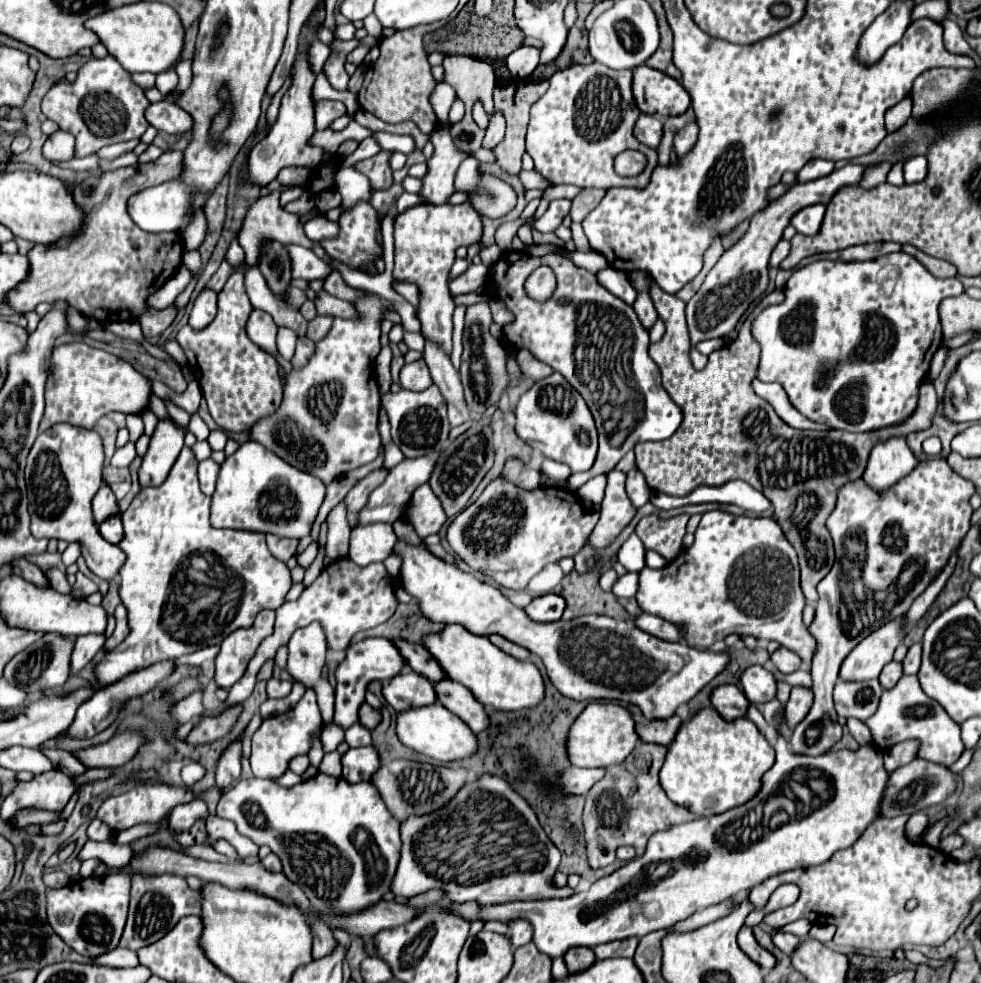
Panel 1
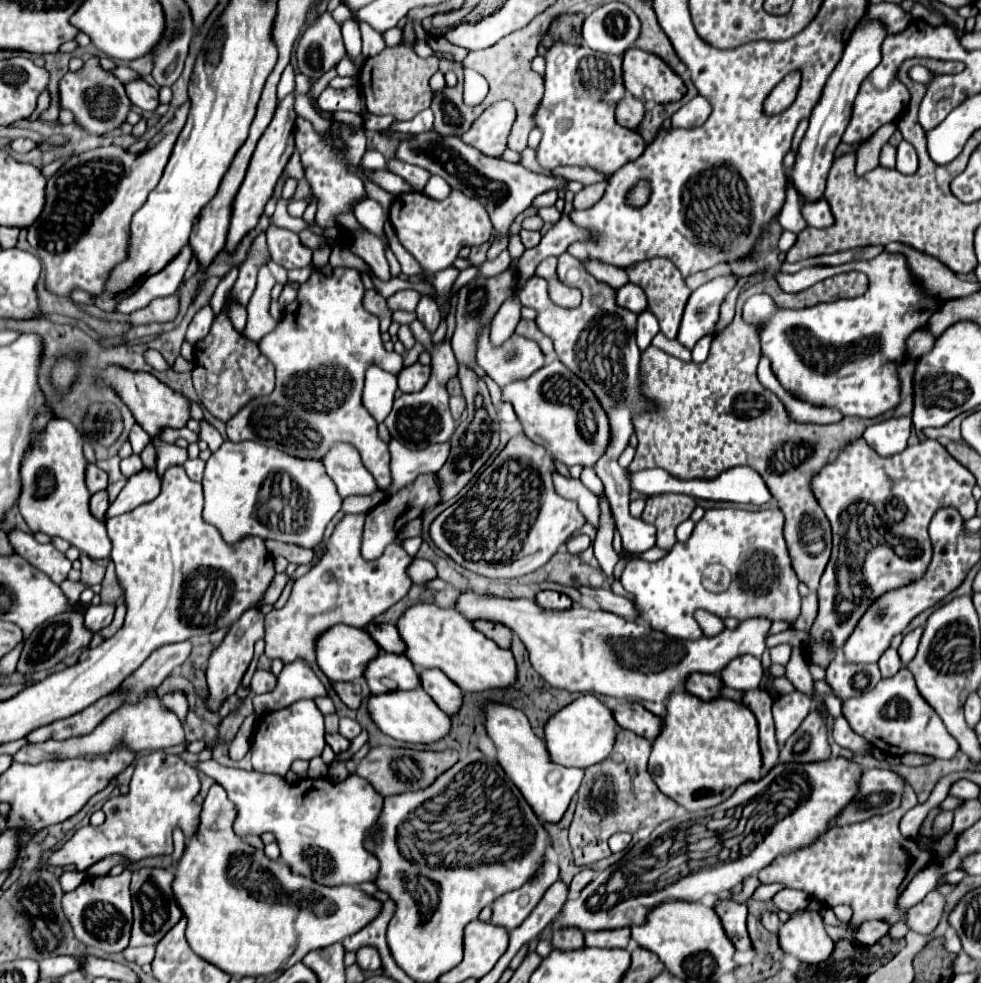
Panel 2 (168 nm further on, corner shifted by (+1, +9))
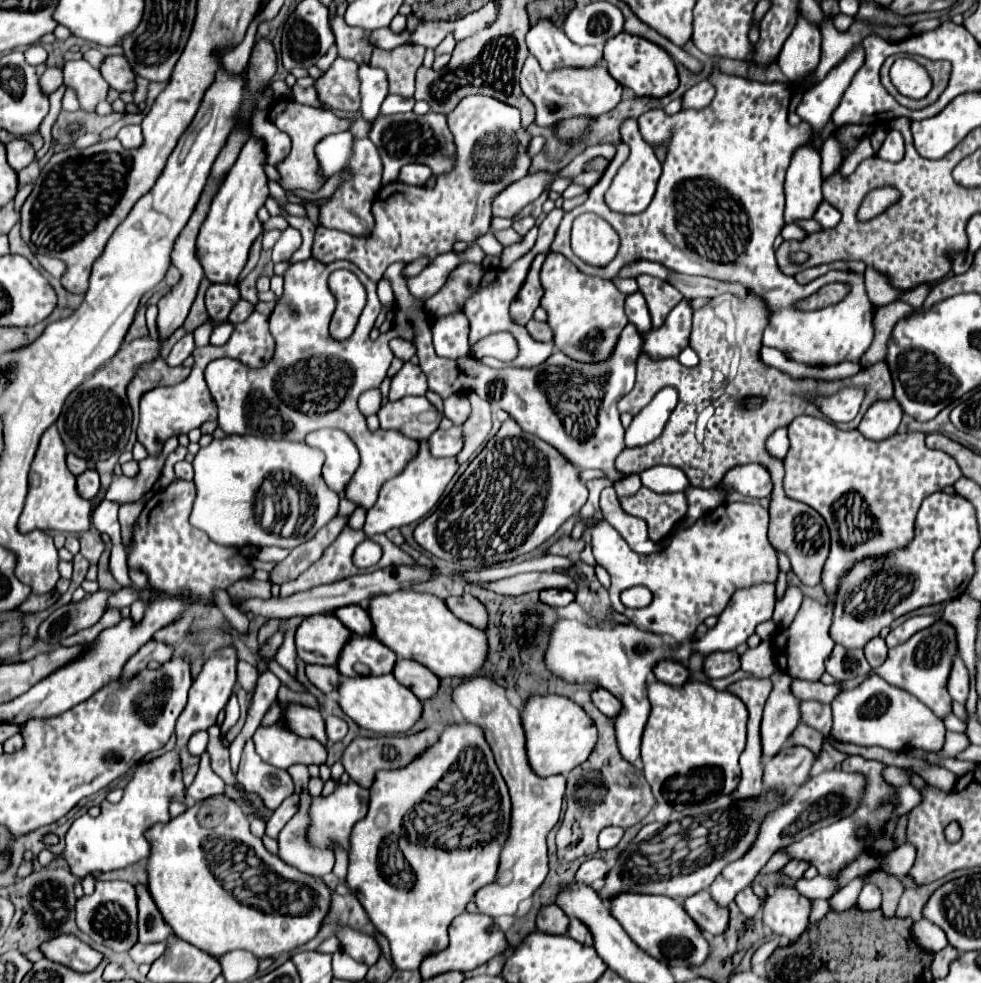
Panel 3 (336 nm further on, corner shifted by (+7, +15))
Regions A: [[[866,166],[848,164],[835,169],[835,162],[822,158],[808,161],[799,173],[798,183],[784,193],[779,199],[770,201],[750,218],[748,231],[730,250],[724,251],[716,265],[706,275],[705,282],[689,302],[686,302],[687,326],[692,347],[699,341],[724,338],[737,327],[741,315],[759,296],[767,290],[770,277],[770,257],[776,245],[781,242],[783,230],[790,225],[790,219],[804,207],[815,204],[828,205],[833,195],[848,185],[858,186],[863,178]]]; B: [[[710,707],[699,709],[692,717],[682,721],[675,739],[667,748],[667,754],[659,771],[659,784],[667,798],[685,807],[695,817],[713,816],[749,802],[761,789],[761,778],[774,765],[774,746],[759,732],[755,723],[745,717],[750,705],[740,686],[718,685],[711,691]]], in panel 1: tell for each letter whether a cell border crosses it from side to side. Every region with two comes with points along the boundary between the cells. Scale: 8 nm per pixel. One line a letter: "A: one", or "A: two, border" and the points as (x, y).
A: two, border (834, 168), (825, 176), (798, 182)
B: two, border (711, 706), (726, 720), (744, 717)

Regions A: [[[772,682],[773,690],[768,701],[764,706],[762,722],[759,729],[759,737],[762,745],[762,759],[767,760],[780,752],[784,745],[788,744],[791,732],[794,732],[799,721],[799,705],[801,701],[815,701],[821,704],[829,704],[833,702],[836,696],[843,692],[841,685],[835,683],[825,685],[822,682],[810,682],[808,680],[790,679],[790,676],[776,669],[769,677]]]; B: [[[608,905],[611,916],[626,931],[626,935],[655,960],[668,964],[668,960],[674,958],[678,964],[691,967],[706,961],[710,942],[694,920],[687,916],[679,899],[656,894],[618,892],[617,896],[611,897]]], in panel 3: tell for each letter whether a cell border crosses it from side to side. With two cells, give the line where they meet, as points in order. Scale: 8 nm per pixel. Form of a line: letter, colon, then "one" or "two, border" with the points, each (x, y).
A: two, border (792, 679), (790, 691), (801, 700)
B: one

